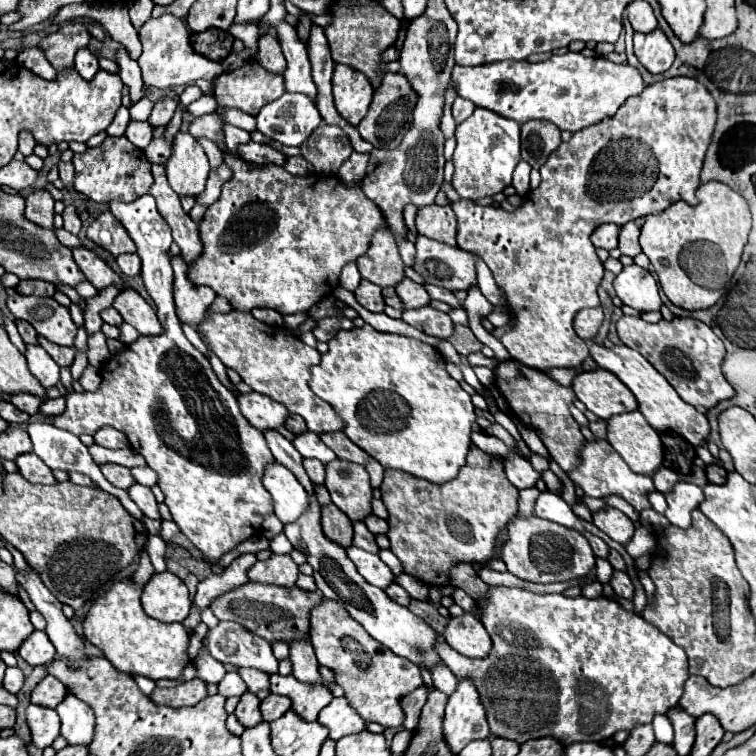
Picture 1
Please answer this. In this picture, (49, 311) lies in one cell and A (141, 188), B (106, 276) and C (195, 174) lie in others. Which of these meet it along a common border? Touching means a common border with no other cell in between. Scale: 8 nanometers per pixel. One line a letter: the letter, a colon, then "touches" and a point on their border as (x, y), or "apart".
A: apart
B: apart
C: apart

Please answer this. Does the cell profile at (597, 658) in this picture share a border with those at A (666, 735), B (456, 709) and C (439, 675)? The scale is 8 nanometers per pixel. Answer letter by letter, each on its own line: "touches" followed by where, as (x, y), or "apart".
A: touches (656, 714)
B: touches (480, 700)
C: touches (449, 668)

